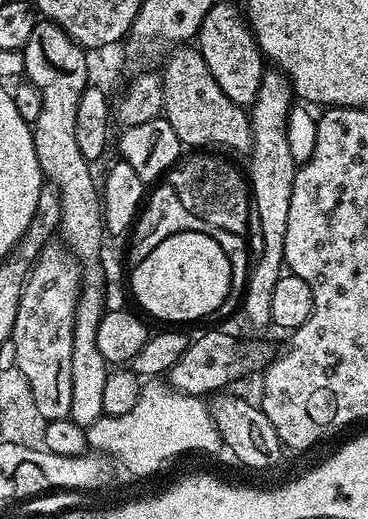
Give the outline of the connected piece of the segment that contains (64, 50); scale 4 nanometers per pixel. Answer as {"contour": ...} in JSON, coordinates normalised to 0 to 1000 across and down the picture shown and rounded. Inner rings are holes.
{"contour":[[[101,40],[87,69],[63,89],[65,146],[111,183],[109,220],[90,241],[90,276],[98,304],[109,314],[117,341],[155,360],[166,378],[166,428],[160,453],[179,478],[231,516],[223,566],[212,572],[212,592],[201,603],[201,640],[196,644],[196,786],[188,807],[226,825],[253,819],[280,796],[283,732],[293,732],[299,713],[272,671],[261,663],[261,636],[283,603],[277,559],[245,551],[245,543],[274,539],[274,528],[255,518],[277,462],[288,459],[285,430],[277,424],[272,362],[255,351],[245,328],[247,314],[228,308],[207,272],[207,218],[217,185],[239,164],[231,94],[144,42]]]}

